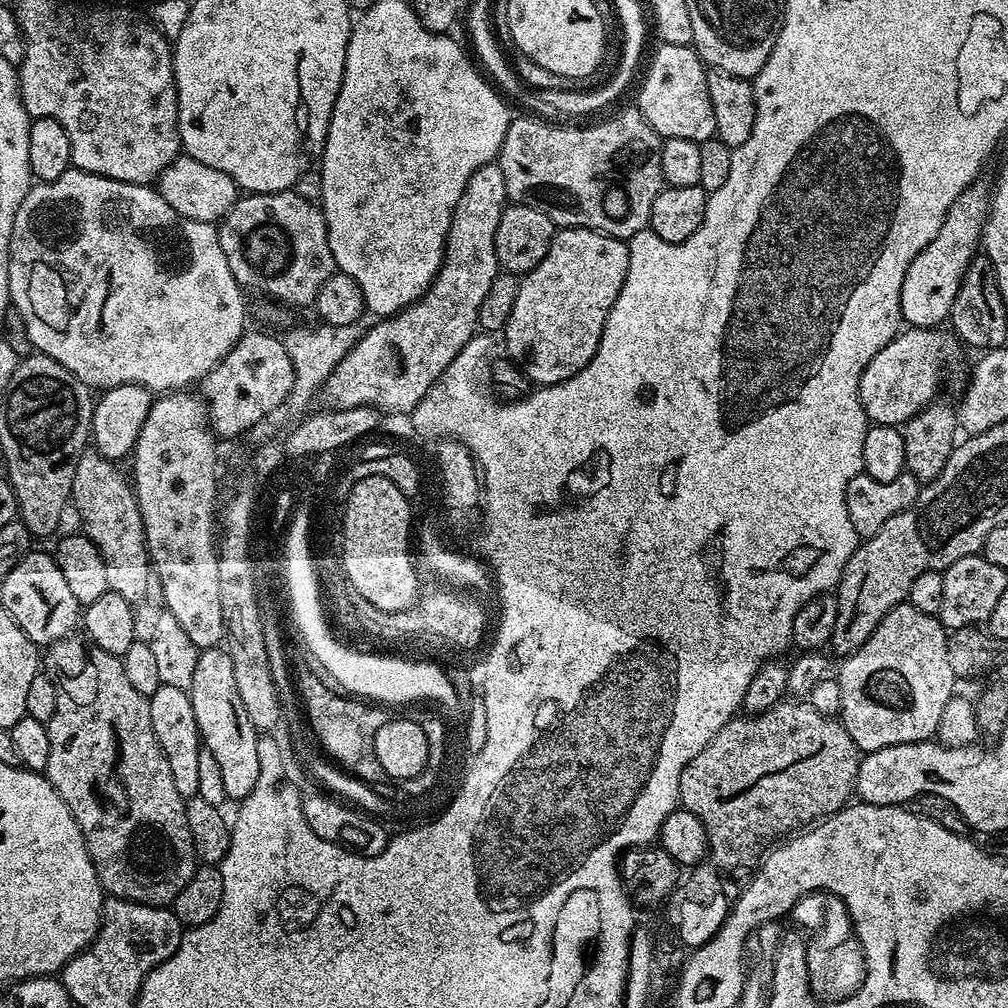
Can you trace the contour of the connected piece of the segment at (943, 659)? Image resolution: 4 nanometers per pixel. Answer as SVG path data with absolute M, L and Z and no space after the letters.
M905 602L884 615L874 634L866 638L857 652L843 657L841 664L844 665L838 673L842 690L838 716L857 748L869 753L891 744L916 744L935 737L942 709L954 695L952 683L958 680L950 670L948 638L949 633L936 616L928 616L913 604Z

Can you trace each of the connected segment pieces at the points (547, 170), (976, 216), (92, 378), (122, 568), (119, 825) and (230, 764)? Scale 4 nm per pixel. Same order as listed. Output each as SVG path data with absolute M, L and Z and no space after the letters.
M639 107L624 108L617 116L612 116L609 120L604 120L601 124L592 124L589 128L555 128L552 124L543 124L540 120L520 120L513 119L506 130L506 138L500 147L498 163L502 170L502 178L506 182L506 194L513 204L525 204L534 210L542 210L546 218L550 218L552 223L561 229L566 228L591 228L604 233L605 236L615 236L617 240L629 241L634 234L645 231L649 227L652 218L652 207L654 198L665 187L662 166L660 165L660 145L662 137L649 126L646 118L640 113Z
M972 182L960 192L950 206L938 234L910 262L902 282L900 314L905 325L914 328L935 328L943 325L952 315L958 286L966 274L972 257L982 244L984 223L988 221L990 188Z
M69 170L66 174L62 174L62 178L57 180L49 180L47 182L37 183L30 190L30 194L26 194L26 202L22 202L22 206L18 206L18 218L14 218L14 234L10 238L10 294L12 299L10 301L14 312L20 315L20 320L24 323L24 332L28 335L28 340L33 344L35 351L41 356L49 356L54 362L62 365L64 369L70 373L71 376L76 377L77 380L87 384L89 389L107 390L110 388L117 388L123 384L141 384L142 387L151 390L156 394L168 394L173 390L184 390L195 382L203 381L208 373L213 372L220 364L220 360L228 356L233 345L239 343L245 335L244 331L244 300L242 289L237 284L234 274L230 270L230 266L226 262L226 254L222 254L222 246L220 245L220 234L216 224L207 224L206 222L198 222L186 218L182 214L178 214L170 205L164 201L155 187L147 184L127 184L121 180L115 182L106 182L103 176L95 176L89 172L82 172L79 170Z
M88 450L81 455L74 470L71 503L76 504L83 535L98 546L102 562L106 562L106 582L109 592L118 593L124 600L140 602L146 594L146 582L153 569L150 567L148 542L144 539L142 514L138 510L133 485L119 472L113 461L105 460L99 452Z
M69 638L53 643L47 649L46 668L58 689L58 710L54 710L54 718L50 718L48 723L48 733L50 734L50 762L46 778L52 784L52 788L66 802L66 806L72 812L72 817L78 822L80 832L84 836L84 841L88 847L88 852L92 856L92 865L96 871L96 877L100 880L100 887L109 897L135 900L137 904L150 904L153 906L171 905L172 899L178 894L186 882L196 872L198 861L196 858L196 847L190 834L190 826L186 822L185 797L178 794L178 786L174 786L174 774L170 774L170 762L166 762L166 754L154 734L154 726L150 722L149 697L138 694L134 686L130 686L129 679L126 678L126 670L121 657L106 654L106 650L93 646L83 639Z
M223 647L205 648L199 653L190 695L200 739L203 747L208 748L210 754L214 754L218 770L222 770L222 782L226 786L228 800L245 800L250 790L254 790L254 784L258 782L260 740L252 719L246 714L246 706L238 694L238 686L234 682L234 662Z

